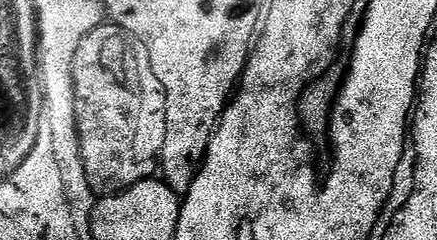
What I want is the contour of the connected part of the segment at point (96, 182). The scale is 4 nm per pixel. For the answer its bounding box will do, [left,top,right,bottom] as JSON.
[71,23,168,198]

